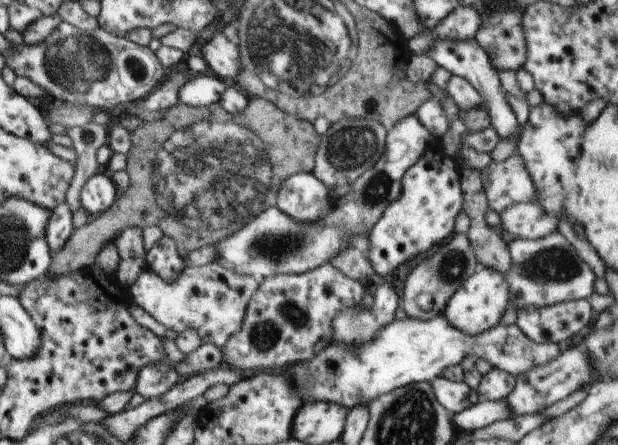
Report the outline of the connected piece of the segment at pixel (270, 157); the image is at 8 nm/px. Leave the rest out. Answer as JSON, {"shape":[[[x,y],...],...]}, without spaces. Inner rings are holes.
{"shape":[[[249,97],[249,100],[248,107],[243,112],[237,113],[236,115],[225,111],[219,103],[194,107],[179,102],[175,107],[168,108],[168,110],[164,112],[164,115],[161,116],[161,119],[152,123],[140,122],[140,126],[135,128],[130,136],[132,138],[132,147],[127,154],[127,165],[125,169],[130,178],[128,189],[125,192],[120,192],[115,202],[105,212],[91,219],[91,223],[86,223],[82,227],[74,229],[64,246],[57,250],[56,253],[52,253],[48,276],[54,278],[67,273],[74,273],[75,271],[81,270],[85,271],[87,268],[91,268],[91,266],[95,264],[96,258],[105,244],[113,241],[122,229],[127,227],[141,227],[142,229],[151,225],[161,227],[163,234],[171,237],[176,242],[178,253],[182,257],[186,257],[190,252],[199,250],[211,243],[215,244],[224,241],[230,234],[240,229],[242,225],[249,224],[249,221],[253,220],[253,217],[259,216],[260,212],[263,212],[266,208],[275,207],[278,190],[285,179],[300,171],[311,173],[314,169],[314,158],[322,136],[315,131],[312,122],[297,119],[293,117],[293,115],[288,115],[281,111],[277,105],[270,100],[261,97]],[[187,168],[189,168],[191,172],[195,172],[197,176],[201,176],[200,184],[196,183],[196,181],[199,180],[198,178],[189,175],[189,172],[185,172]]]}

